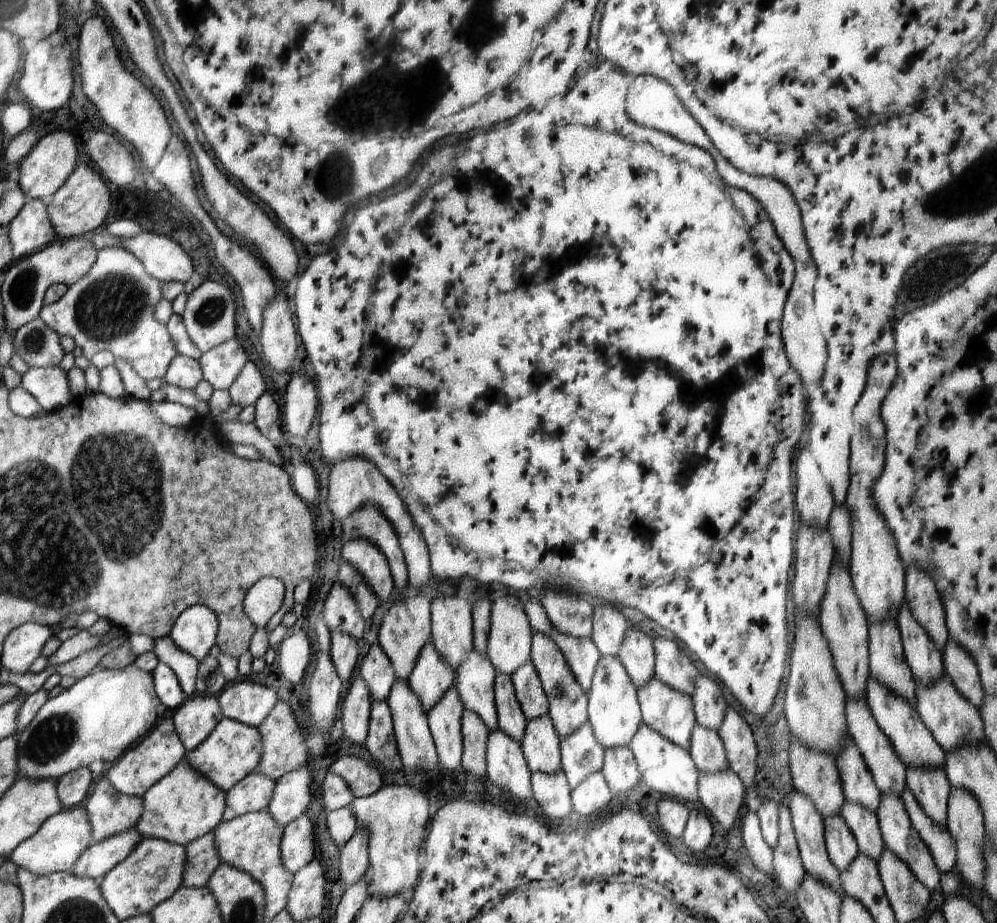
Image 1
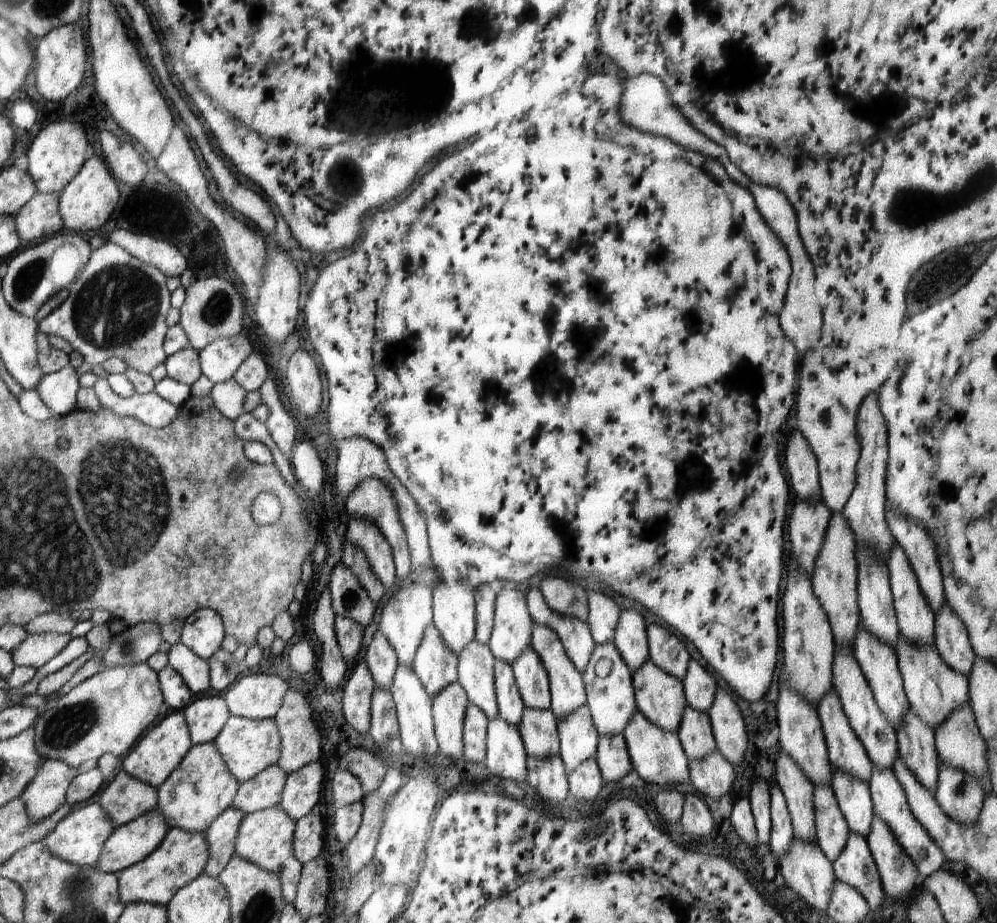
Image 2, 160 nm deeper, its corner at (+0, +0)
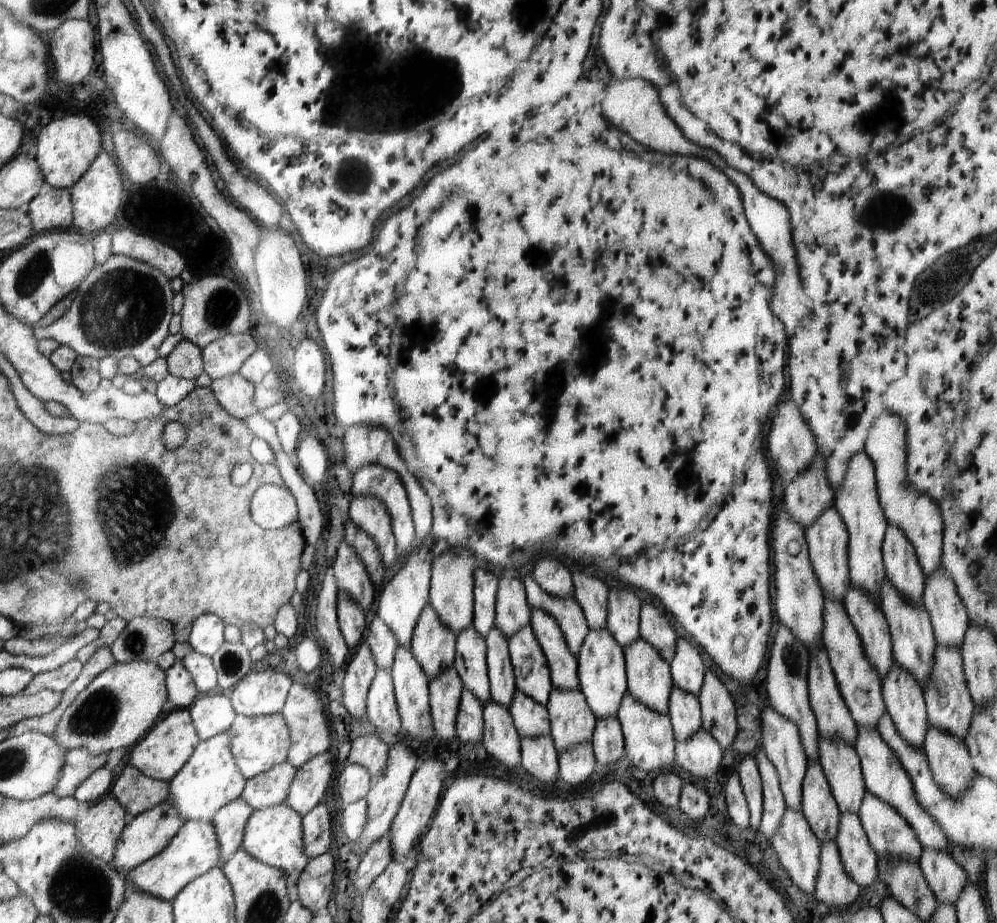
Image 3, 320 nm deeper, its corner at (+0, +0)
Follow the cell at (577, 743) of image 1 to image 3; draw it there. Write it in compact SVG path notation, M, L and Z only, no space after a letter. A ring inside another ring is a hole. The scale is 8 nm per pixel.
M552 689L545 704L550 719L550 734L558 753L591 740L597 718L579 689Z

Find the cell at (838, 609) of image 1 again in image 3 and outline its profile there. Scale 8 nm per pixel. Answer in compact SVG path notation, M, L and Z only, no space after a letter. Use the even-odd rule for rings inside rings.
M834 506L827 508L820 516L805 528L805 537L809 550L809 559L819 585L823 588L824 598L840 599L845 597L851 584L848 566L849 534L838 511Z

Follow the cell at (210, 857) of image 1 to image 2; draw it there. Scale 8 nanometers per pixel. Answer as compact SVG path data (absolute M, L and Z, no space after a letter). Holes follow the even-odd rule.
M230 806L205 831L212 855L205 868L205 873L208 876L220 876L226 865L232 860L233 854L236 852L237 834L240 832L243 820L243 812Z

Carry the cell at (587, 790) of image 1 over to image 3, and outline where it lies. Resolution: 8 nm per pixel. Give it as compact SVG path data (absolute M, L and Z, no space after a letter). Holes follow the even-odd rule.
M585 740L580 744L567 748L559 753L559 774L562 780L576 786L588 780L596 768L596 759L591 741Z

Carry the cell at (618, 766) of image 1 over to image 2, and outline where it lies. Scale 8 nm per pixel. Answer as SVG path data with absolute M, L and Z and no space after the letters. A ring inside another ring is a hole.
M623 735L599 737L595 754L601 775L606 783L617 783L630 770L632 763Z

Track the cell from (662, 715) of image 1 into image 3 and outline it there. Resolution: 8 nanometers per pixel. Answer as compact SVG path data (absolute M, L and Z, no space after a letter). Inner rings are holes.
M642 637L623 651L628 692L649 709L667 715L670 691L674 688L670 665Z

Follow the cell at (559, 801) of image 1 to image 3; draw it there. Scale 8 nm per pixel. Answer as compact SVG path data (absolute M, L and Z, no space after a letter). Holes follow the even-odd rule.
M551 734L541 737L521 738L521 759L519 763L526 772L542 782L552 782L559 772L559 753Z

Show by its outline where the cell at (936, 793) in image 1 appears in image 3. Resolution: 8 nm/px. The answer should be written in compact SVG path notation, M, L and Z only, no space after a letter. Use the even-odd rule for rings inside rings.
M894 660L889 673L885 676L885 679L881 680L881 689L886 712L890 715L899 735L908 744L922 749L929 725L922 686L912 673L907 673L906 669L901 669Z

